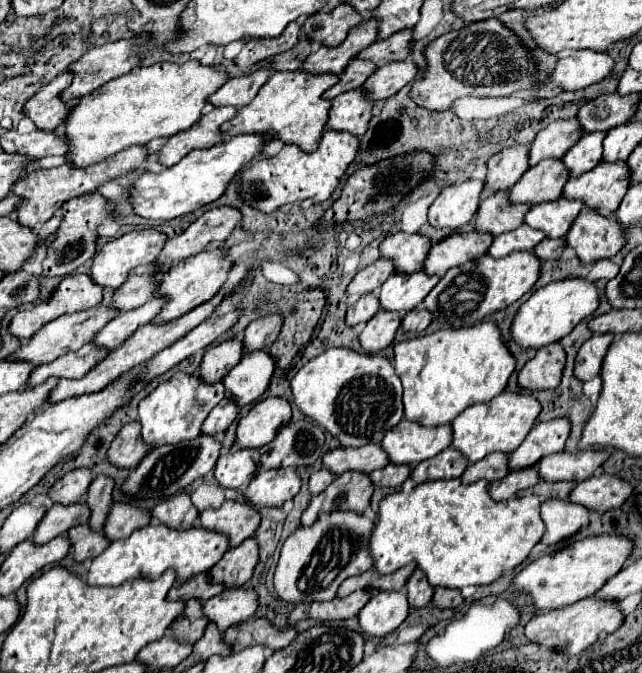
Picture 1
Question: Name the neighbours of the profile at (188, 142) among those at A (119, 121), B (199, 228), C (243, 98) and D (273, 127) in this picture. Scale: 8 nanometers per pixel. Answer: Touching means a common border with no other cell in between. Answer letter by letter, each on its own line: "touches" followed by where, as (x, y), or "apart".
A: touches (186, 128)
B: apart
C: touches (227, 105)
D: touches (225, 121)

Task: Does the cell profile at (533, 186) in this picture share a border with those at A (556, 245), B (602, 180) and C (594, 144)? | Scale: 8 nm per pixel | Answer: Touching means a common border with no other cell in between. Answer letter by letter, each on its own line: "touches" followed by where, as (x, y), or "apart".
A: apart
B: touches (563, 187)
C: touches (565, 168)

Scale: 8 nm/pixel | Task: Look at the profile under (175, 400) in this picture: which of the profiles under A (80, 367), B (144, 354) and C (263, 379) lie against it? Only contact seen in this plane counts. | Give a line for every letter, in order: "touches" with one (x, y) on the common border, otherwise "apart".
A: apart
B: apart
C: touches (224, 389)

